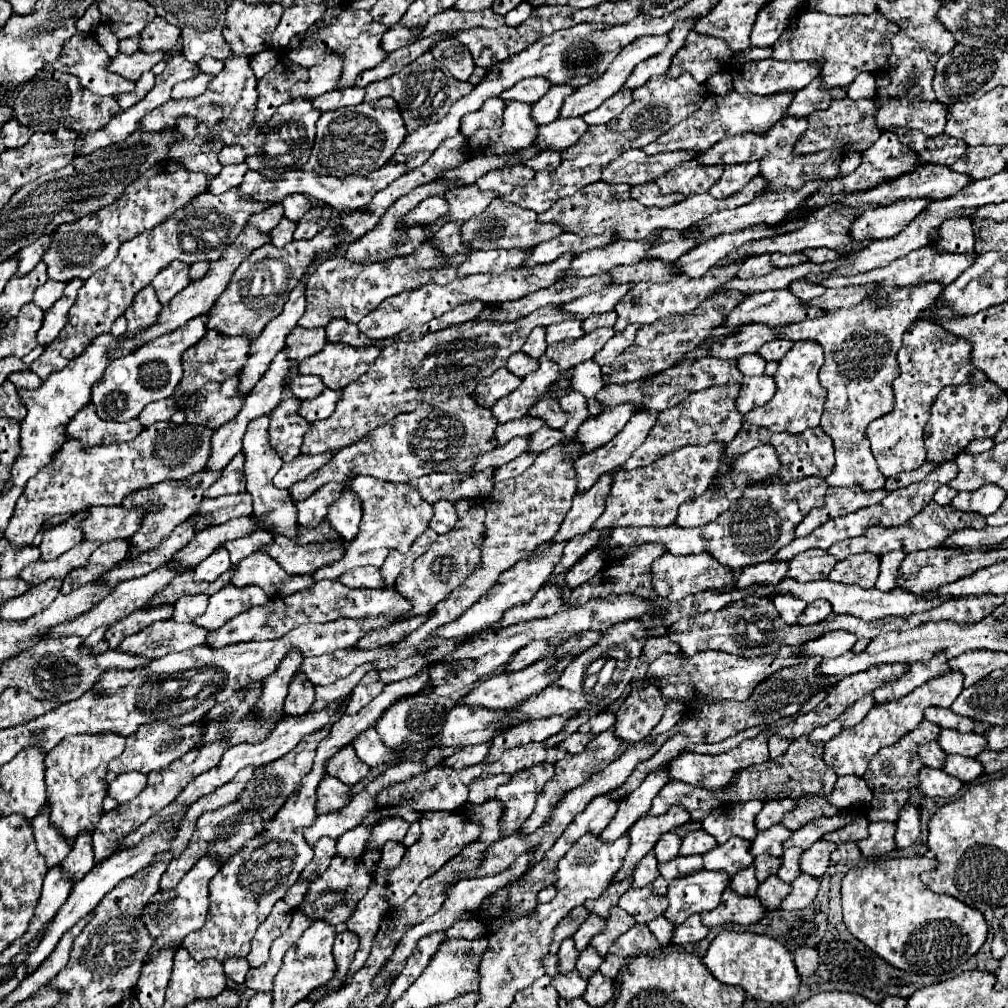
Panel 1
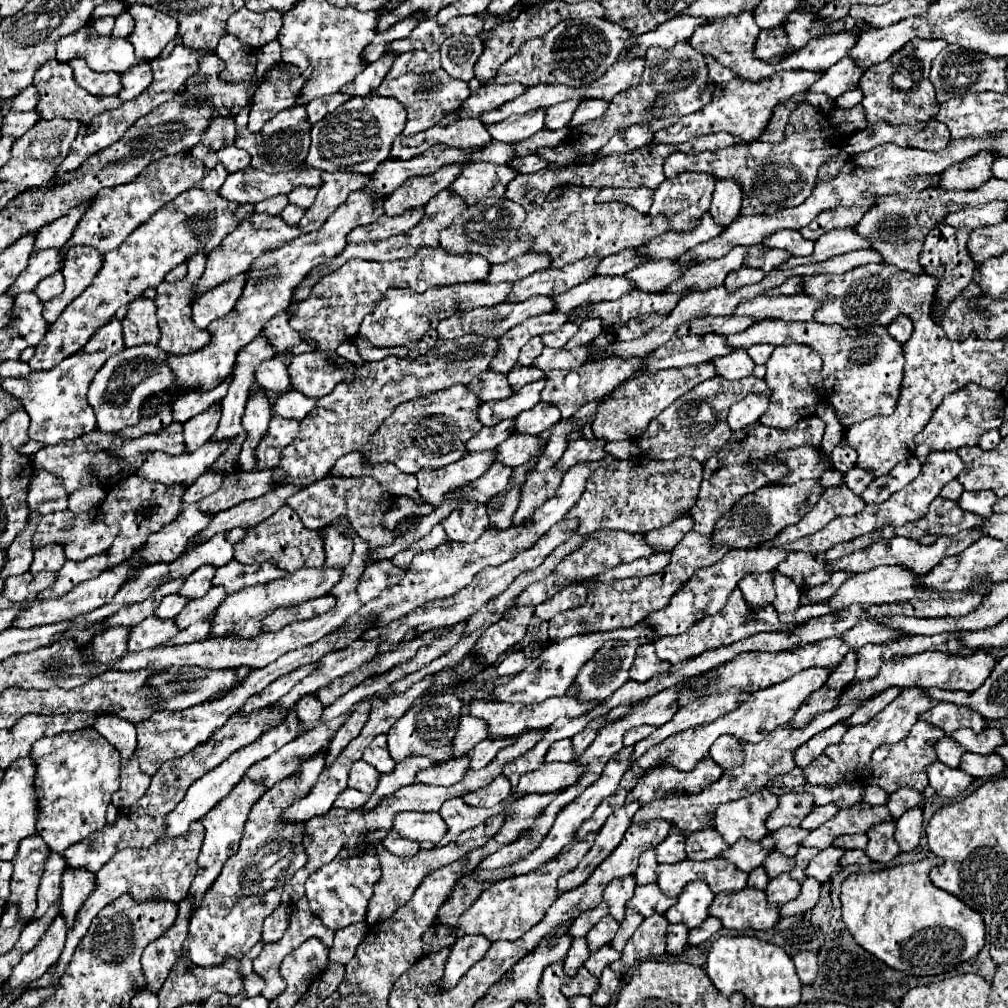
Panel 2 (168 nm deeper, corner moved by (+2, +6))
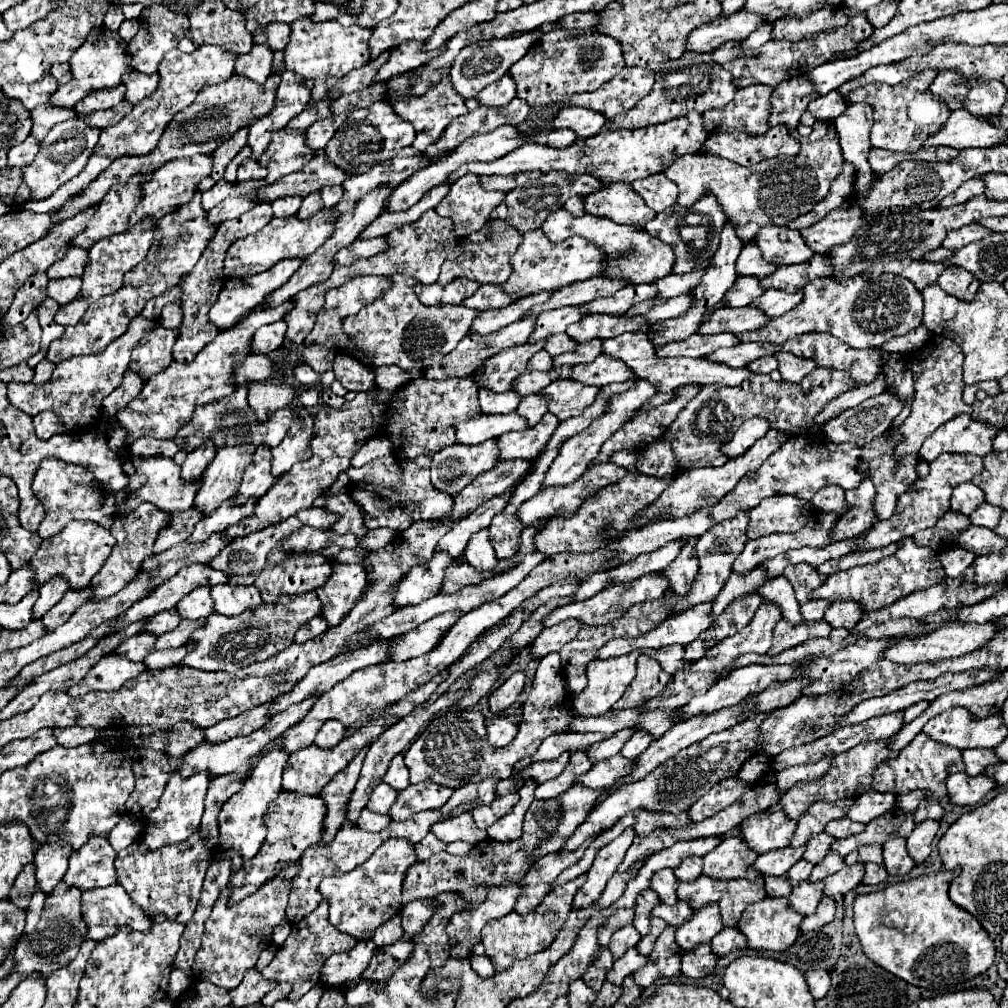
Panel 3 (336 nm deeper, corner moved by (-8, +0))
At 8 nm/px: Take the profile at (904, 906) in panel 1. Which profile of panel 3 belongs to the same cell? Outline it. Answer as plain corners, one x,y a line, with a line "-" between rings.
940,870
910,882
890,884
886,890
874,894
860,894
854,900
854,926
864,954
890,974
926,990
944,990
986,972
994,962
994,942
974,916
950,900
948,888
952,878
952,872

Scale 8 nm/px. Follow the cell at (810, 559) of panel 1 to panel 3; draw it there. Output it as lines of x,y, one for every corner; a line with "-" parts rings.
798,564
798,566
788,566
784,570
784,578
794,586
796,592
796,600
800,604
804,604
808,600
808,594
822,586
822,576
816,572
816,568
812,568
810,564

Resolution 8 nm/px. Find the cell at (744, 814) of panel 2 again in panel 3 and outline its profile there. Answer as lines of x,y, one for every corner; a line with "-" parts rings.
782,812
774,814
754,814
748,820
740,824
742,830
742,840
748,842
748,846
762,854
768,850
778,850
790,846
792,834
796,830
796,822
790,820

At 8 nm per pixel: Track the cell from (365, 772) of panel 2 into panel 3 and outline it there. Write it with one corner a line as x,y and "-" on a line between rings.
380,782
374,790
372,790
372,796
370,796
370,802
368,802
368,810
376,812
376,814
386,814
388,808
394,804
398,792
394,792
394,788
390,788
388,784

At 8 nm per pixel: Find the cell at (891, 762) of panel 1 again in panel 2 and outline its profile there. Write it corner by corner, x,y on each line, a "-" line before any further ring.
916,722
914,728
910,730
910,734
892,744
892,746
880,746
874,750
872,754
872,762
868,764
868,778
862,778
866,784
872,786
880,786
882,790
886,790
888,794
896,792
902,786
914,788
918,792
924,792
928,786
928,778
924,768
932,762
936,762
936,752
934,752
934,742
940,740
944,734
940,734
940,730
936,730
936,726
928,726
928,722

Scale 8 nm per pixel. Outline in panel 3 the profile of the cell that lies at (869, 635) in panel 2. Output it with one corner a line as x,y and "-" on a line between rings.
948,622
940,630
928,634
928,636
918,636
918,638
900,638
896,640
888,650
886,658
898,664
916,664
916,662
932,662
932,660
942,660
942,658
958,658
968,652
974,652
982,646
986,646
1002,628
996,626
994,622
986,624
962,624
962,622

